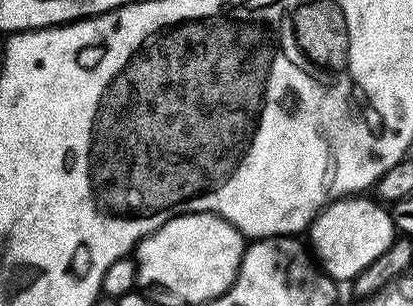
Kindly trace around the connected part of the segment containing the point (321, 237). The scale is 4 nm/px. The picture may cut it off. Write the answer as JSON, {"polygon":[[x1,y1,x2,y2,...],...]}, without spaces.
{"polygon":[[370,196,335,198,314,217,308,227,308,246,313,257,339,284,353,283,377,258,384,256,396,241,394,221,389,209,381,201,366,197]]}

